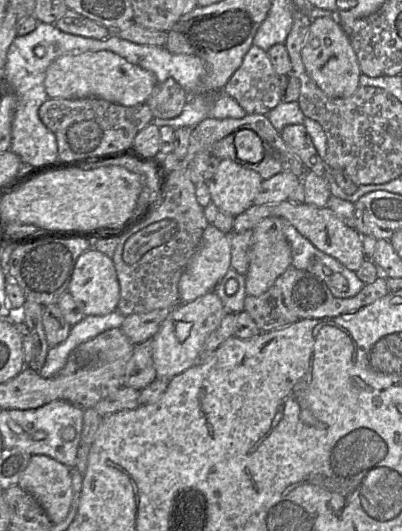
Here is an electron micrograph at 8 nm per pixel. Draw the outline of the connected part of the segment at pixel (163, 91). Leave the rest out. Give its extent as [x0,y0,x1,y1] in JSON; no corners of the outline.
[146,79,189,119]

